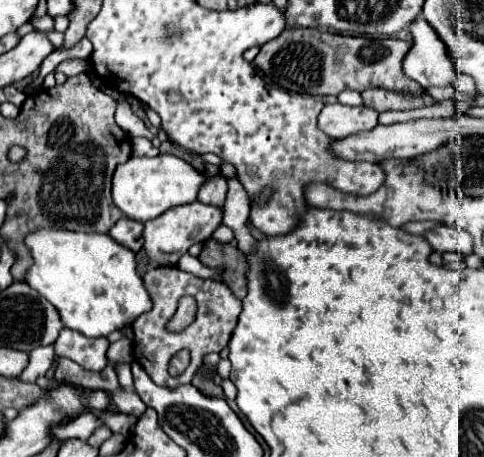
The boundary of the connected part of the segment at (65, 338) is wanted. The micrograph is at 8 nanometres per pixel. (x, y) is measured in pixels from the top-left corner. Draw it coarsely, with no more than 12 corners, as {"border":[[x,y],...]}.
{"border":[[63,328],[57,356],[93,372],[107,366],[107,338]]}

